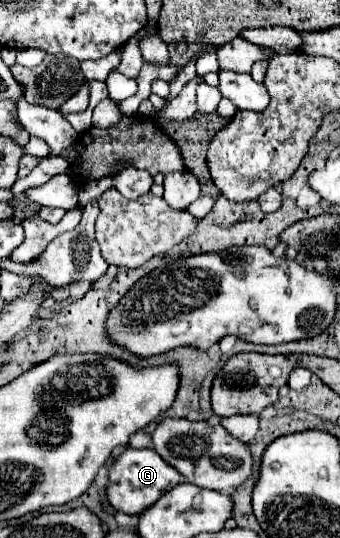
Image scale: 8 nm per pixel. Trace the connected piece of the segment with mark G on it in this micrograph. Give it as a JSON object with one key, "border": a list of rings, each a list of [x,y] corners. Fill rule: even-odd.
{"border":[[[126,448],[116,458],[116,464],[110,468],[110,484],[108,484],[106,494],[108,494],[108,502],[114,506],[114,510],[126,512],[126,514],[142,514],[164,492],[168,492],[168,488],[174,488],[180,482],[182,482],[182,474],[176,468],[172,468],[170,464],[166,464],[166,460],[162,460],[162,456],[158,456],[158,452],[154,452],[150,448],[144,448],[144,450]]]}

